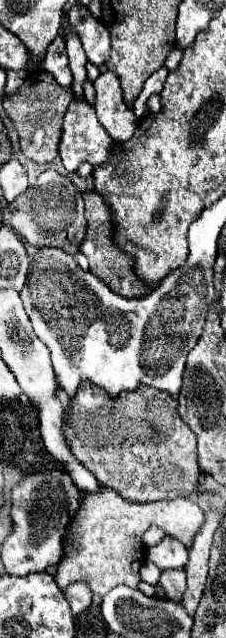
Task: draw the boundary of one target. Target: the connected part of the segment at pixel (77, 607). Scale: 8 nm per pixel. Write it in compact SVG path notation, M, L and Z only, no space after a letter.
M73 584L73 586L69 586L67 590L65 590L65 598L67 598L67 602L69 602L69 606L71 606L71 612L77 616L77 614L81 614L83 610L87 610L89 608L89 604L91 604L91 592L89 592L89 588L85 586L85 584Z

